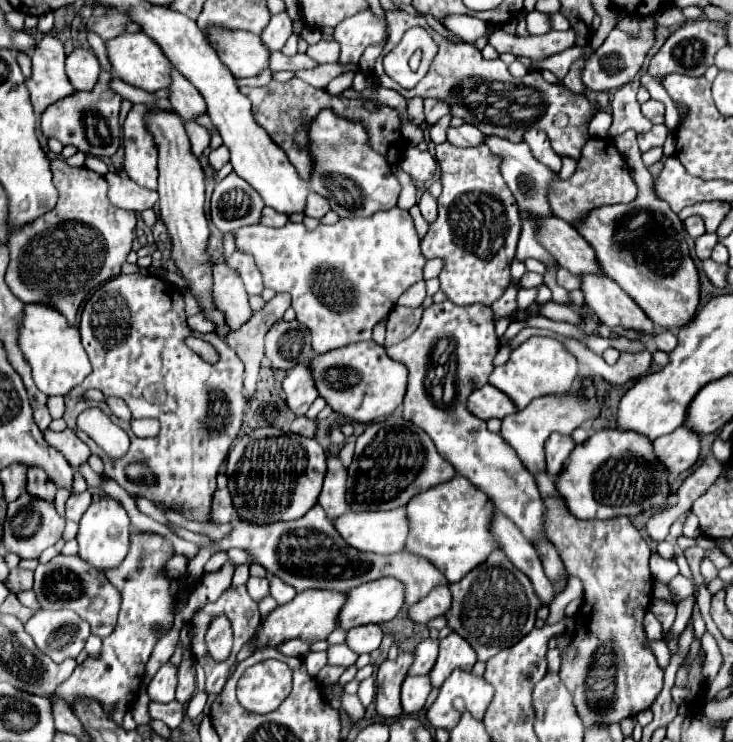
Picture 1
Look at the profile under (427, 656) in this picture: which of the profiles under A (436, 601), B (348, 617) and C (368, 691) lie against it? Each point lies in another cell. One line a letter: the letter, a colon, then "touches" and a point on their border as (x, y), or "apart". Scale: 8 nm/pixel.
A: apart
B: apart
C: apart

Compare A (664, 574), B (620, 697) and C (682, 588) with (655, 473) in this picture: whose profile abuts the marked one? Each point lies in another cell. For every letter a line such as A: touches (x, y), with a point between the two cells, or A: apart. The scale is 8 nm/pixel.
A: apart
B: touches (583, 518)
C: apart

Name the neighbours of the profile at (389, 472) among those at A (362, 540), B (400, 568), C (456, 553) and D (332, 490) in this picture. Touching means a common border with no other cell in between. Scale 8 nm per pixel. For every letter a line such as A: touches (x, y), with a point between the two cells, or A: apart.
A: touches (378, 510)
B: apart
C: touches (429, 489)
D: touches (346, 490)

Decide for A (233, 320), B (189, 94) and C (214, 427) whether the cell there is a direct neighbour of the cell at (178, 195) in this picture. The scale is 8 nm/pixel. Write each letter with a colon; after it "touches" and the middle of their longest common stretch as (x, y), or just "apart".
A: touches (214, 301)
B: touches (179, 115)
C: touches (218, 335)

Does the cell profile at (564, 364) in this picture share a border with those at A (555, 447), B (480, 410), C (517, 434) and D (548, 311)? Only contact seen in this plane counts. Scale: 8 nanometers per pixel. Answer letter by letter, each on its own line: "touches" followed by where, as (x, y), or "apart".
A: apart
B: touches (504, 393)
C: touches (544, 395)
D: apart

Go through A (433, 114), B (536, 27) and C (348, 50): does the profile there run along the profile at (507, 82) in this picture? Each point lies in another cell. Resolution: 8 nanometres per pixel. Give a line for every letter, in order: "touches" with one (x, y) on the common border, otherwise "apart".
A: touches (440, 99)
B: apart
C: touches (387, 27)

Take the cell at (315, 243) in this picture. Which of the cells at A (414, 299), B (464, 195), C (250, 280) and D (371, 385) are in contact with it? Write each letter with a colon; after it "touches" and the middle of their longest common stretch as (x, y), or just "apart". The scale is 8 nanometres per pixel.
A: touches (406, 290)
B: touches (421, 250)
C: touches (255, 264)
D: touches (341, 346)

